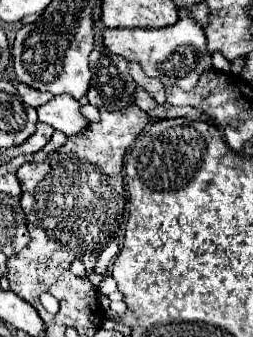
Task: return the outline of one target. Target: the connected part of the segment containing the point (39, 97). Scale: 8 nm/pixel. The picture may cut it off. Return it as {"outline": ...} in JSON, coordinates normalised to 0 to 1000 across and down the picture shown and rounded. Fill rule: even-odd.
{"outline":[[[75,246],[75,252],[67,252],[67,264],[75,264],[83,294],[91,294],[107,312],[123,312],[123,318],[162,318],[162,312],[178,312],[186,300],[202,300],[202,294],[209,294],[209,282],[202,282],[202,276],[170,276],[170,270],[123,264],[123,258],[91,252],[91,246]]]}

